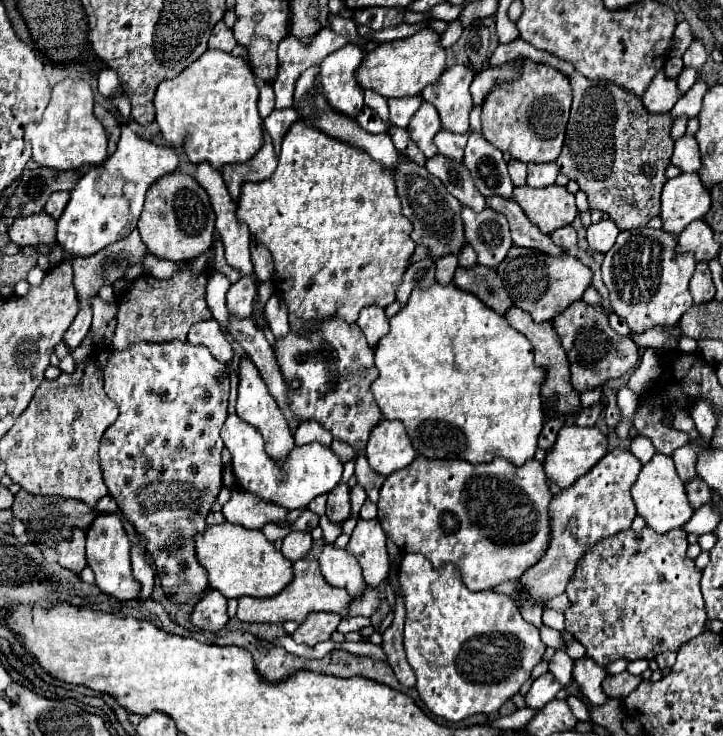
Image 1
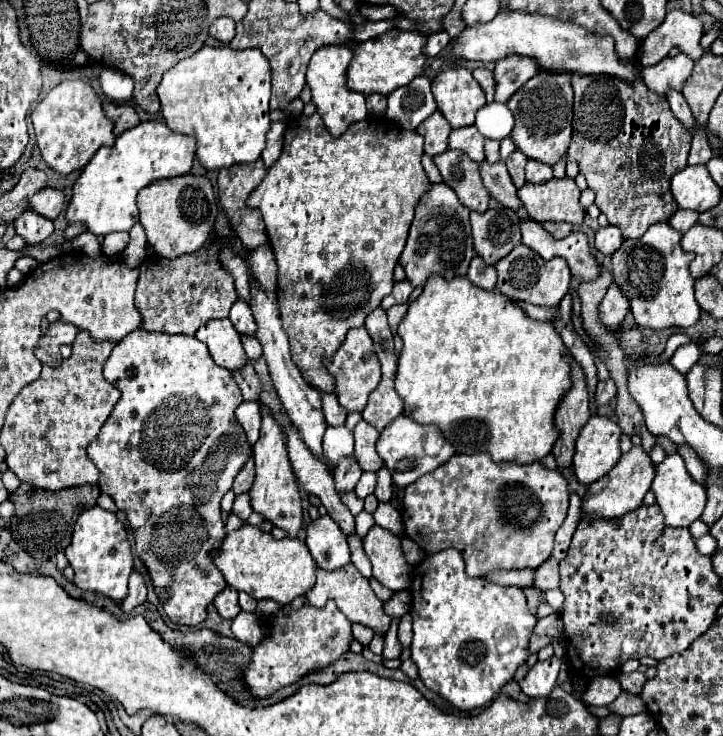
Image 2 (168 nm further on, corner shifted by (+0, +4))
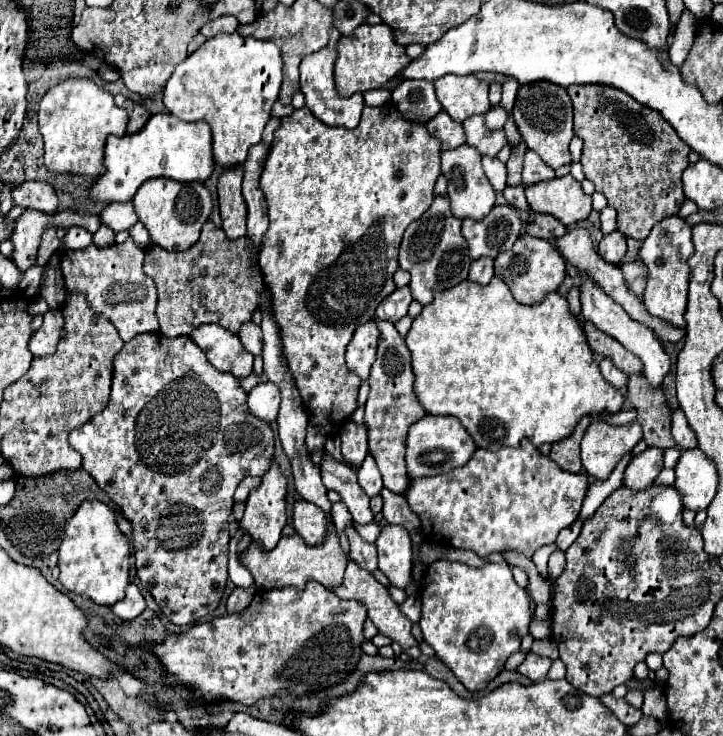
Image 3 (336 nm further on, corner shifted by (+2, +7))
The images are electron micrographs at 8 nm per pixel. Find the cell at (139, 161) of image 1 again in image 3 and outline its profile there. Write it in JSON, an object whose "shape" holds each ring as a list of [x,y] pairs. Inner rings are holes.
{"shape":[[[153,114],[135,134],[109,136],[103,152],[103,174],[87,188],[93,204],[129,204],[137,188],[151,178],[171,178],[177,182],[205,182],[213,172],[211,128],[207,122],[185,124],[171,114]]]}

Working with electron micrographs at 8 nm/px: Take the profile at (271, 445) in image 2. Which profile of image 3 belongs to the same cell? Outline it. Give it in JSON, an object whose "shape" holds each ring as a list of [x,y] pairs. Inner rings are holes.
{"shape":[[[273,458],[269,470],[261,476],[261,486],[251,490],[247,502],[245,502],[245,514],[243,514],[243,520],[239,522],[239,526],[251,534],[251,538],[255,542],[261,542],[265,550],[273,550],[281,538],[281,530],[287,522],[287,502],[285,502],[285,496],[287,496],[287,478],[283,476],[277,460]]]}

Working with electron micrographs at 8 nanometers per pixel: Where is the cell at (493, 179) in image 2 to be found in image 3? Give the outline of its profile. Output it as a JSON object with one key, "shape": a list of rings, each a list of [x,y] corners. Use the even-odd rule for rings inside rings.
{"shape":[[[507,186],[507,188],[503,190],[503,194],[505,194],[505,200],[507,200],[509,206],[521,208],[521,210],[529,210],[527,200],[525,200],[525,194],[523,194],[523,186],[517,186],[517,188]]]}

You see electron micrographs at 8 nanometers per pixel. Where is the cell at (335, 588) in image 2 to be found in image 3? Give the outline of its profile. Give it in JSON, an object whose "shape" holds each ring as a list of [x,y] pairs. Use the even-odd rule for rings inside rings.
{"shape":[[[353,560],[347,562],[347,578],[343,580],[343,584],[337,586],[337,588],[333,588],[331,592],[335,592],[339,598],[361,602],[361,604],[367,608],[367,618],[375,624],[375,628],[379,630],[379,634],[391,638],[393,642],[399,642],[399,644],[401,644],[401,650],[403,650],[405,654],[409,654],[411,660],[417,660],[417,658],[421,656],[421,652],[419,652],[419,648],[417,648],[417,642],[415,642],[415,638],[411,636],[411,620],[401,614],[399,606],[389,598],[387,588],[381,586],[379,582],[375,582],[375,578],[373,578],[367,570],[357,568],[357,564],[355,564]]]}

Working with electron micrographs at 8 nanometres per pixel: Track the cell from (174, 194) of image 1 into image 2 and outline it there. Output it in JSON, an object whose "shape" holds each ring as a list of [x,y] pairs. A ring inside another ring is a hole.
{"shape":[[[185,175],[185,177],[171,177],[167,181],[155,181],[139,191],[137,197],[139,207],[139,223],[147,233],[147,243],[155,249],[157,255],[165,259],[175,259],[179,255],[195,253],[209,231],[213,229],[215,215],[217,215],[217,201],[213,187],[207,177]]]}

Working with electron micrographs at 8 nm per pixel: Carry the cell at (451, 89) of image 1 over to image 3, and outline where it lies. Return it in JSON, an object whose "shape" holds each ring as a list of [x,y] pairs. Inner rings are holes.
{"shape":[[[453,74],[439,78],[435,82],[435,92],[443,110],[455,122],[463,122],[465,118],[485,114],[489,110],[489,98],[487,98],[489,84],[473,74],[465,78]]]}

